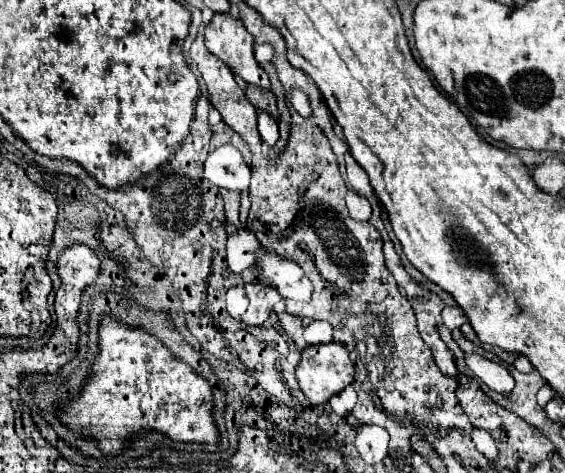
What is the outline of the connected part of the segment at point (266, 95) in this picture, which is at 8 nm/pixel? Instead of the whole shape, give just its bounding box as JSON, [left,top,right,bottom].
[246,86,280,122]

